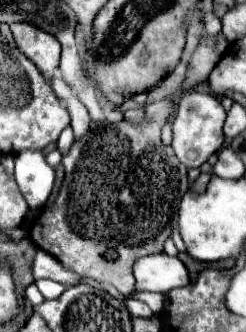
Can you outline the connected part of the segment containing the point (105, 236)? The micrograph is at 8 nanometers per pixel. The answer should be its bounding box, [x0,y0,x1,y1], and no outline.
[28,100,188,294]

